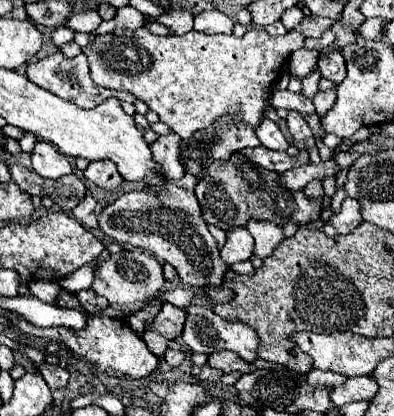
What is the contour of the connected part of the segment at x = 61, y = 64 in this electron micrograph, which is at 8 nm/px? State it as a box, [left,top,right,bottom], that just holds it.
[26,53,136,109]

